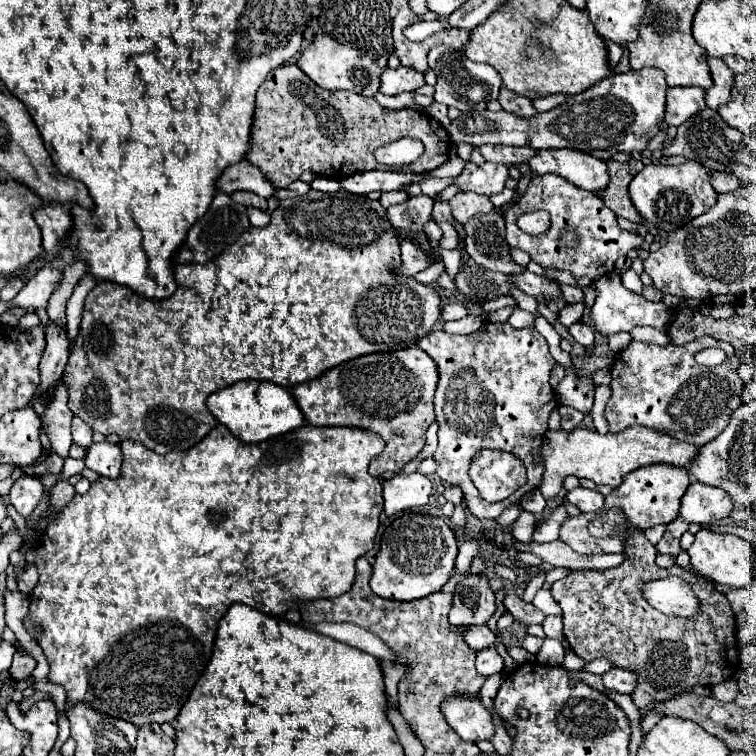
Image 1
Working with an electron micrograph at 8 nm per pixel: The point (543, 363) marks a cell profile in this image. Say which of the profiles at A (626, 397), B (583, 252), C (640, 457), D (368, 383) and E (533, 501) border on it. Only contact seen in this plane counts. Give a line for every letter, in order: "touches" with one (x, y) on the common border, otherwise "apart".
A: apart
B: apart
C: touches (542, 457)
D: touches (438, 379)
E: touches (527, 491)

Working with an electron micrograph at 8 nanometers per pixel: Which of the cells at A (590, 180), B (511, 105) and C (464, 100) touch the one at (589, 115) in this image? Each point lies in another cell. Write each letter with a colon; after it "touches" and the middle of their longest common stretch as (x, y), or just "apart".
A: touches (574, 149)
B: touches (519, 114)
C: touches (474, 111)

